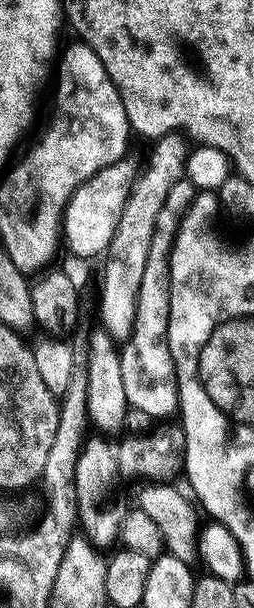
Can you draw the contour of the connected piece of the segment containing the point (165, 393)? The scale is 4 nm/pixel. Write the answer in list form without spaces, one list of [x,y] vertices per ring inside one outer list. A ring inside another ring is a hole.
[[[185,177],[179,179],[170,188],[166,201],[158,212],[158,221],[154,221],[154,237],[150,241],[150,253],[146,257],[146,270],[142,272],[142,285],[138,289],[138,305],[132,332],[126,342],[119,348],[120,364],[122,365],[122,386],[126,388],[126,401],[129,407],[142,409],[148,413],[154,421],[168,419],[177,414],[180,409],[180,394],[176,384],[176,366],[174,357],[170,357],[170,345],[168,344],[168,322],[170,321],[170,253],[176,240],[176,234],[180,228],[182,217],[196,200],[197,187]]]

